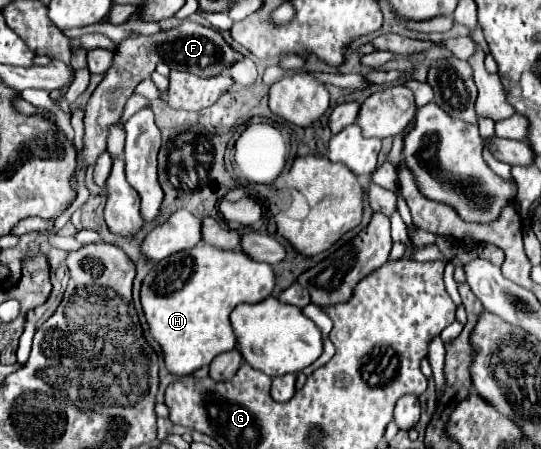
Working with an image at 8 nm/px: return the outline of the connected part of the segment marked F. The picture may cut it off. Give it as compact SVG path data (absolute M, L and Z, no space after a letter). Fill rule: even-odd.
M184 21L184 23L180 23L180 25L172 27L172 29L164 29L164 31L158 31L154 35L132 35L132 37L126 37L122 43L118 43L118 51L114 53L114 65L104 75L104 81L98 85L98 89L94 91L94 95L90 97L88 107L86 107L86 117L84 117L84 127L86 127L86 133L84 133L84 159L86 159L86 163L88 165L96 163L96 159L106 151L106 137L108 137L110 127L120 121L128 97L134 93L136 85L142 79L148 79L150 77L150 73L154 71L154 67L158 63L166 63L166 65L170 65L170 69L176 69L176 71L182 69L182 71L188 71L188 73L194 73L194 75L200 75L200 77L214 77L214 75L228 73L228 67L236 59L242 59L242 55L238 51L234 51L220 37L220 33L216 33L214 29L204 27L200 23L194 23L194 21Z

